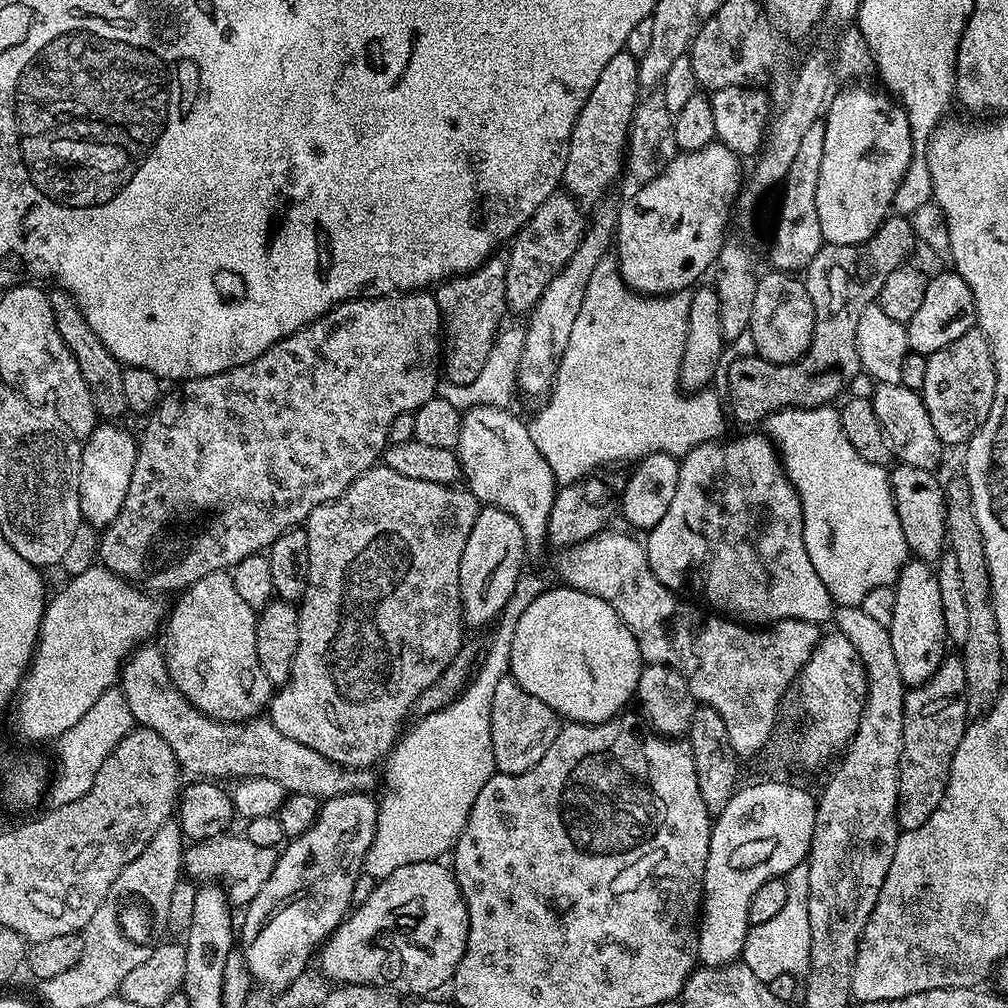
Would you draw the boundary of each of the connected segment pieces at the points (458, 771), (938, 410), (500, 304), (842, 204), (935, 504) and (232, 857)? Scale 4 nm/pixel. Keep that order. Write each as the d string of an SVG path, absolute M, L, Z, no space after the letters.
M528 572L526 574L521 573L515 582L515 586L511 590L511 596L507 599L506 606L503 607L503 610L500 611L500 614L496 618L493 630L486 650L481 655L478 665L475 667L471 678L468 683L465 684L463 691L460 692L455 700L452 700L446 707L440 708L436 712L429 712L426 715L423 715L420 718L420 722L395 746L392 754L387 756L384 762L384 776L382 772L382 778L386 780L388 788L388 795L386 795L383 800L379 801L378 811L376 814L376 826L374 834L374 842L371 843L370 850L367 851L367 856L364 859L365 873L370 874L377 880L384 879L398 870L401 866L412 865L414 862L428 861L428 860L437 860L440 857L443 857L442 854L447 855L456 844L456 840L460 837L461 831L465 826L466 818L469 816L470 810L473 808L474 799L478 798L478 793L482 790L482 787L489 781L490 777L495 775L496 763L494 762L494 750L493 750L493 739L490 735L490 708L493 706L494 700L494 691L498 687L498 683L506 675L509 675L511 668L510 664L510 651L513 649L513 640L514 640L514 631L517 629L518 619L521 618L522 612L527 609L535 598L538 598L544 592L547 592L552 586L552 582L549 581L542 573L540 572Z
M980 327L971 328L962 338L954 338L950 346L942 346L942 350L927 353L926 382L922 389L926 414L930 414L930 422L934 426L934 434L938 434L941 445L967 445L972 435L984 425L990 414L990 406L994 406L994 390L996 389L996 371L994 358L990 350L990 342Z
M489 258L480 267L472 272L463 272L461 276L451 276L449 280L443 281L435 289L434 295L440 307L440 318L442 321L442 372L450 383L470 383L478 378L479 371L486 364L486 358L490 355L492 344L495 342L497 333L500 332L505 323L504 312L508 308L506 274L507 259Z
M848 86L845 92L837 91L833 95L824 120L826 150L816 187L816 213L824 239L829 244L860 246L872 238L880 224L890 215L892 199L912 157L908 115L899 103L883 91L880 93L872 88L856 87L860 86Z
M897 463L890 472L892 497L896 503L898 522L902 522L902 534L908 543L909 553L915 559L925 562L939 561L946 548L946 537L944 534L944 490L941 481L936 481L934 477L935 475L932 472L922 470L918 466L901 463Z
M225 834L216 836L213 840L189 843L183 854L183 871L196 882L218 882L220 887L224 889L224 893L227 894L229 904L246 906L258 894L258 890L262 890L266 878L270 878L276 865L278 852L277 849L270 846L254 846L254 842L250 842L243 834L232 835Z

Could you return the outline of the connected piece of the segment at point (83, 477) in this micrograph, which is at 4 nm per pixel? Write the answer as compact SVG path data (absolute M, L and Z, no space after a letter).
M116 422L97 423L80 450L80 514L83 523L93 524L96 530L107 528L110 522L114 522L114 518L118 518L118 510L122 510L122 502L126 502L126 490L130 490L130 474L134 474L138 440L120 426Z

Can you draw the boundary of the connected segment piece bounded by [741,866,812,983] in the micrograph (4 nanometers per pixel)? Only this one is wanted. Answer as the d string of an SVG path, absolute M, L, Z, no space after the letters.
M807 867L790 870L784 880L786 902L768 922L753 924L743 944L741 961L748 965L759 981L768 983L781 974L803 977L810 966L810 910L808 909L808 887L810 874Z

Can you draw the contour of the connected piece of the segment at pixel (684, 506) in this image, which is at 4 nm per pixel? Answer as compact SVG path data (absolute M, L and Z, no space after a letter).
M764 434L728 439L691 448L680 460L674 499L662 522L647 533L650 570L672 592L697 596L692 598L705 600L700 602L741 624L767 626L778 620L805 620L820 626L823 620L831 621L834 601L806 554L800 495L788 481L776 445Z

